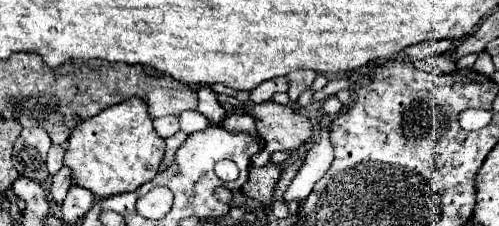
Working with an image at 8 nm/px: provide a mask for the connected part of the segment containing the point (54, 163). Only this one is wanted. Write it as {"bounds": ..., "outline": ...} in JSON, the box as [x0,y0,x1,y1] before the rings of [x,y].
{"bounds":[46,144,66,174],"outline":[[[54,144],[48,152],[48,158],[46,158],[46,164],[48,164],[48,172],[50,174],[56,174],[60,168],[62,168],[62,158],[64,158],[64,152],[66,152],[66,144]]]}

